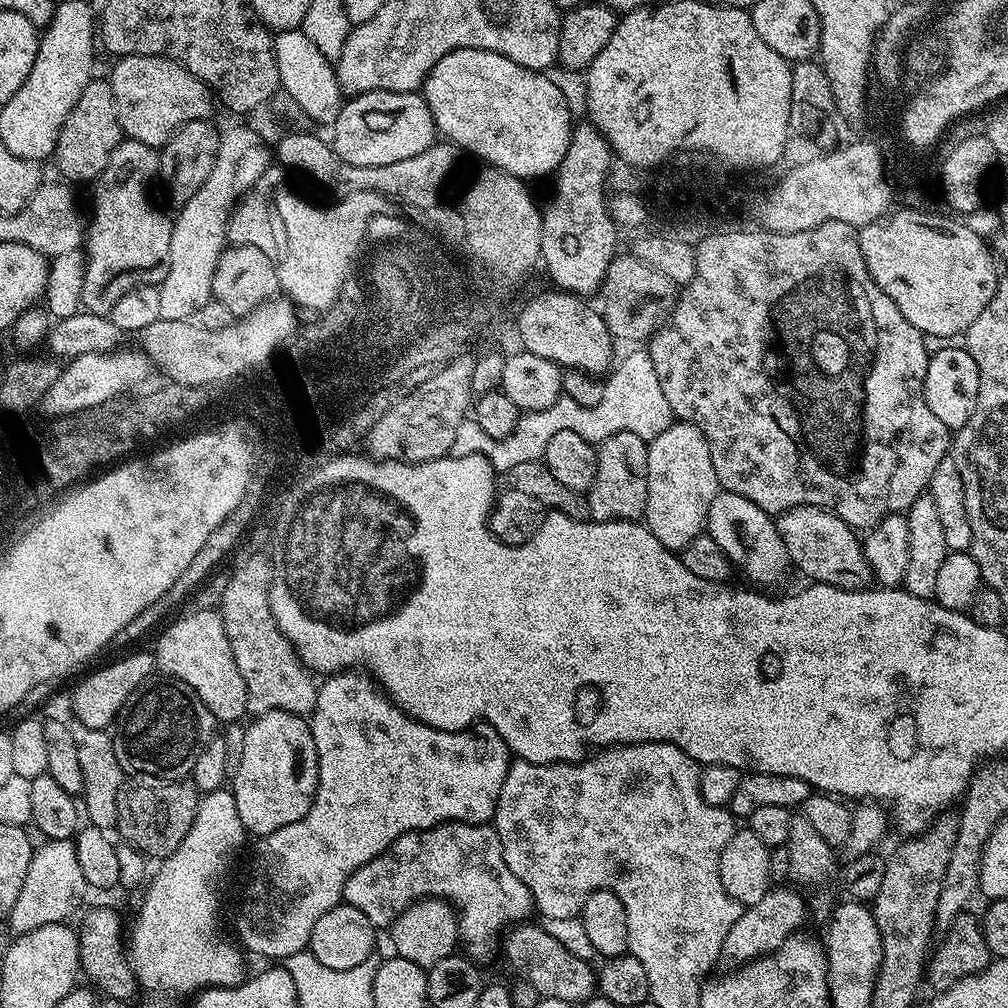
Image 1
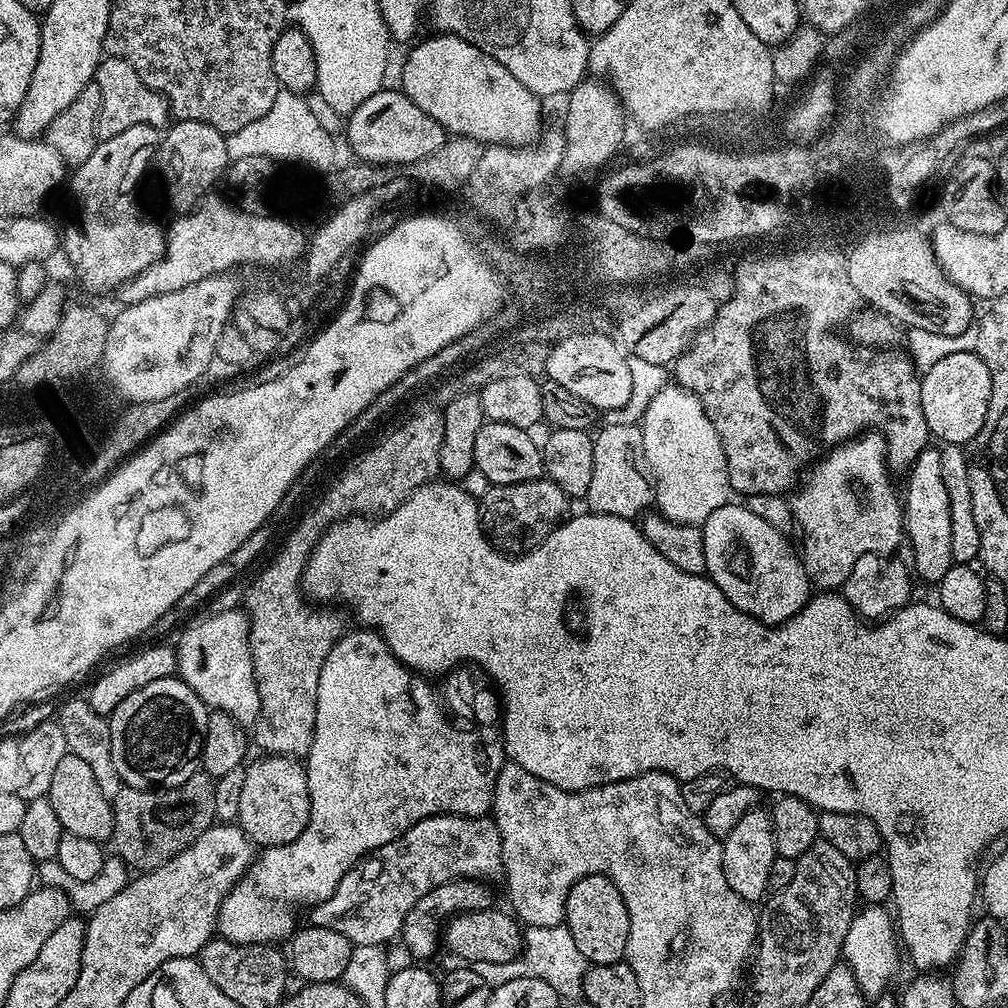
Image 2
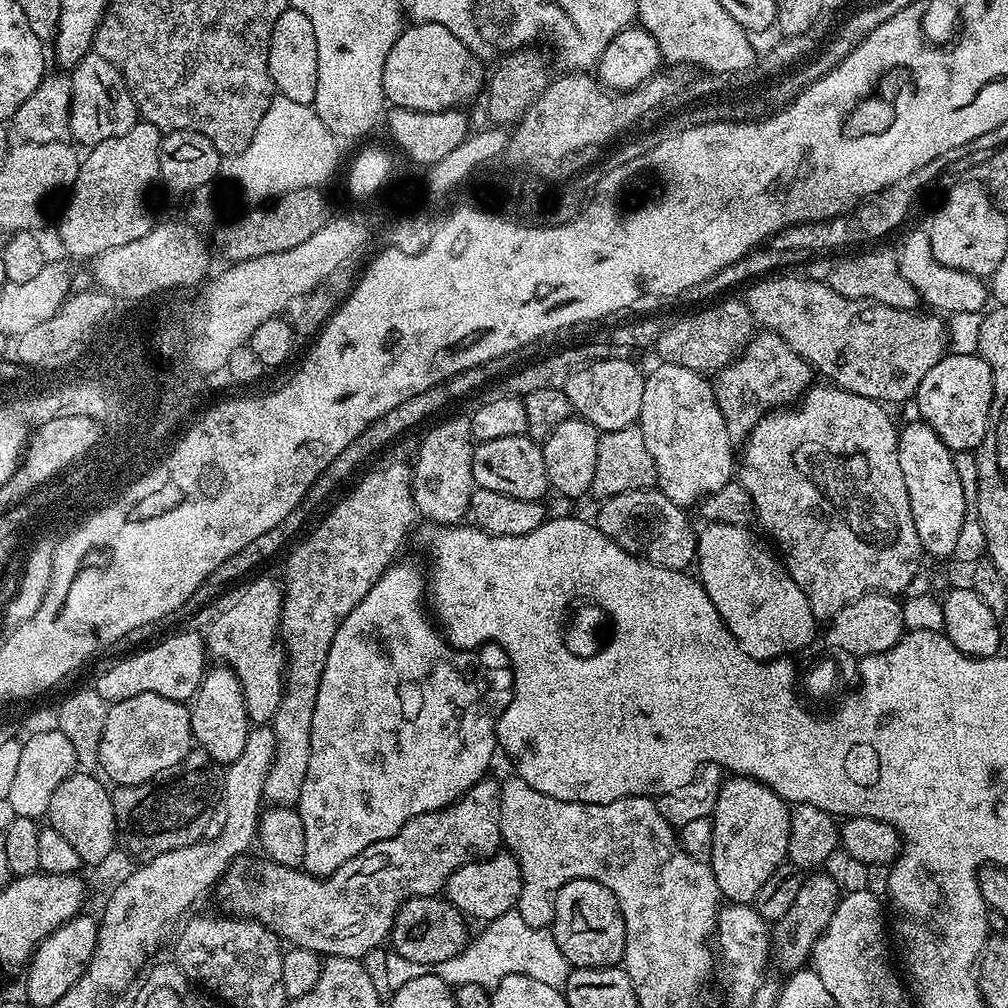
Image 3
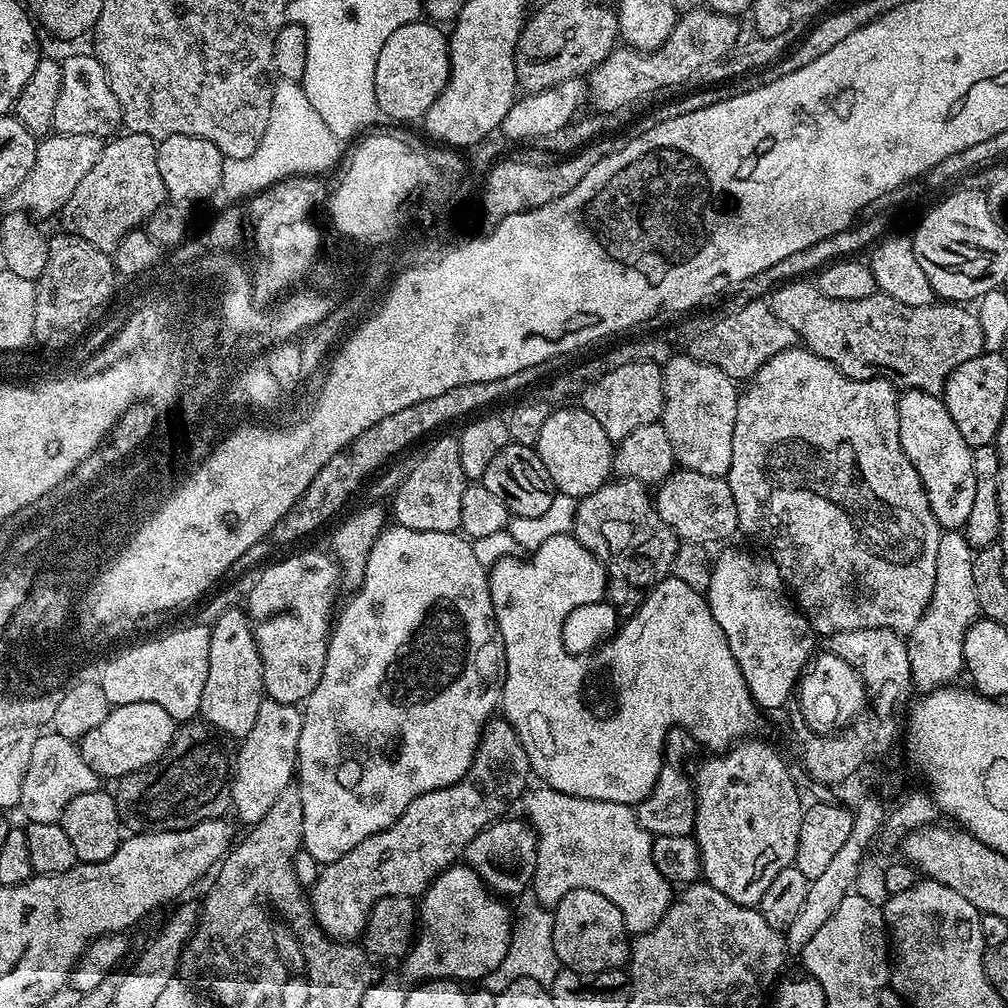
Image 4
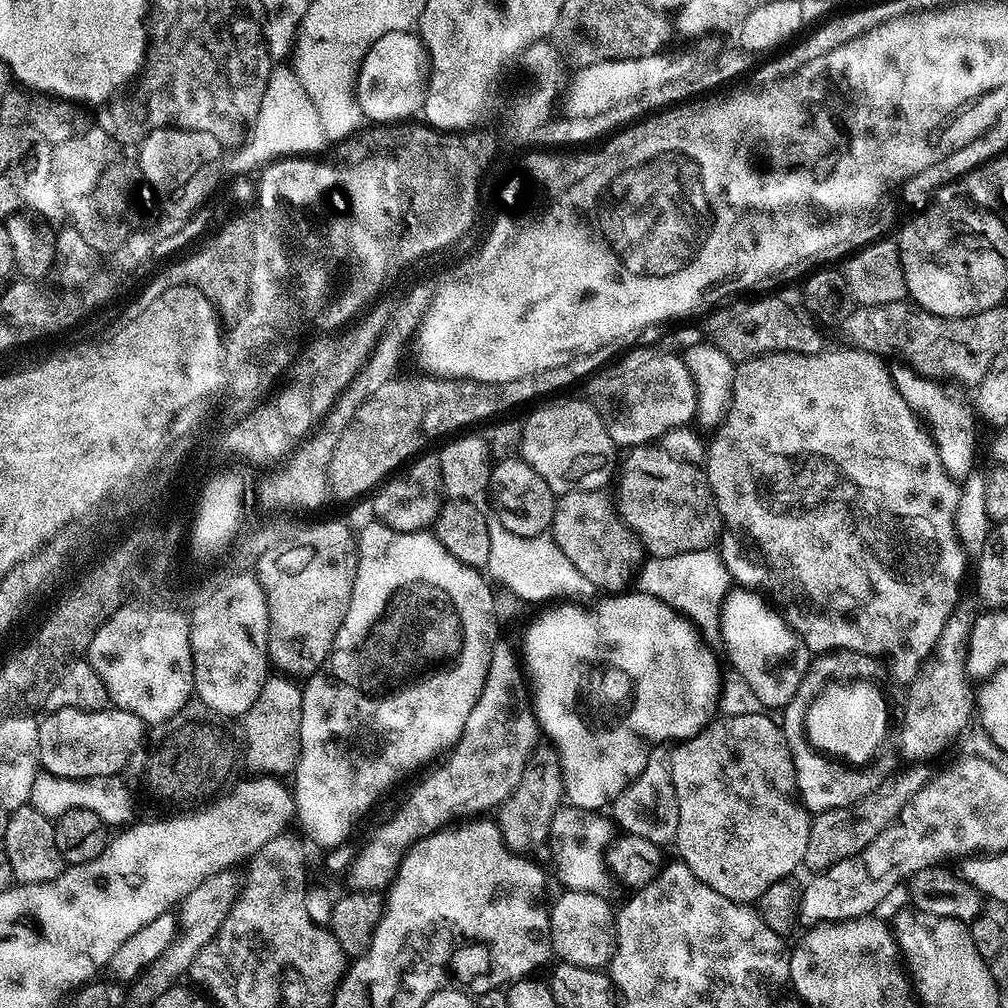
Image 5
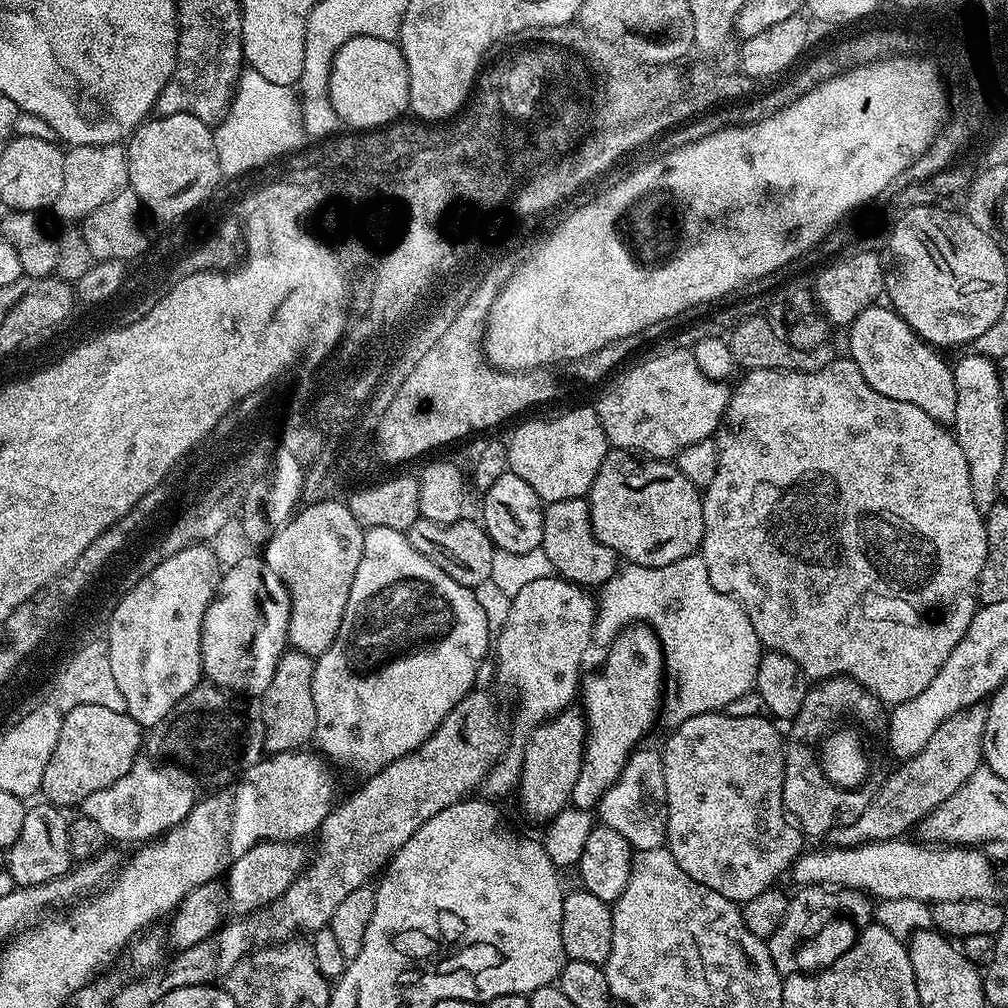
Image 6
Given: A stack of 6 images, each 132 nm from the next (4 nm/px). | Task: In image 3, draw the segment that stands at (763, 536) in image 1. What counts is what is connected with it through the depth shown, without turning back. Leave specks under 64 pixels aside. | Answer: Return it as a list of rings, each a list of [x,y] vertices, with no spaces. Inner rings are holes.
[[[715,522],[703,526],[696,538],[698,579],[742,650],[755,660],[765,661],[791,657],[791,652],[806,647],[816,636],[818,621],[781,557],[764,545],[751,527]]]

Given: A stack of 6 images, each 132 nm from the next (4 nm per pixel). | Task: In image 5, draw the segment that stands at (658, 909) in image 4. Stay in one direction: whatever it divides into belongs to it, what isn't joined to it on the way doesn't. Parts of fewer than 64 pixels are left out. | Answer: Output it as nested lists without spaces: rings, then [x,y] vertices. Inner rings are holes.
[[[561,806],[556,809],[554,818],[550,822],[550,834],[548,839],[550,841],[550,849],[552,848],[552,864],[556,867],[556,876],[555,879],[559,883],[563,884],[565,889],[574,891],[574,892],[593,892],[599,896],[607,897],[609,895],[608,891],[612,888],[612,882],[614,883],[613,873],[610,871],[609,861],[606,859],[606,853],[609,851],[610,845],[613,843],[614,835],[612,836],[612,828],[614,832],[614,824],[607,815],[601,814],[600,812],[583,812],[581,808],[574,808],[571,806]]]

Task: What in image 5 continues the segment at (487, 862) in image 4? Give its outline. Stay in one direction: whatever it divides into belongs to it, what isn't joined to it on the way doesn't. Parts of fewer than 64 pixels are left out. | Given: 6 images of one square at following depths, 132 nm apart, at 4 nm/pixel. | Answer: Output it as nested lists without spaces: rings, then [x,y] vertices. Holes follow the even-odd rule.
[[[537,747],[526,762],[526,770],[522,770],[522,779],[519,780],[518,786],[514,786],[510,798],[501,802],[494,816],[494,823],[502,834],[505,846],[511,852],[519,854],[532,854],[535,848],[540,848],[543,844],[545,847],[549,843],[550,822],[564,799],[560,759],[555,748]]]

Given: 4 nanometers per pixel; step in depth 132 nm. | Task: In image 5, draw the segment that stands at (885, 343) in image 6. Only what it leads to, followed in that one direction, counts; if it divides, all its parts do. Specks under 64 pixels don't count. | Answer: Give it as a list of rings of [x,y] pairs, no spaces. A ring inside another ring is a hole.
[[[896,366],[891,369],[892,381],[906,398],[906,406],[916,416],[920,417],[928,435],[932,437],[936,453],[948,476],[956,482],[963,481],[974,471],[972,464],[976,460],[976,424],[977,417],[974,415],[973,405],[963,396],[959,387],[948,382],[931,380],[928,376],[919,376],[913,368],[907,366]]]

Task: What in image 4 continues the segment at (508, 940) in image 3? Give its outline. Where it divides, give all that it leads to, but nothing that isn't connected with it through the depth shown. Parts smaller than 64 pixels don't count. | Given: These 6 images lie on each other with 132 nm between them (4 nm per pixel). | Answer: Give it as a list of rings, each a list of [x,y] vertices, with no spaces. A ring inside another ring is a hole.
[[[530,890],[521,892],[515,897],[514,912],[516,917],[512,925],[512,941],[506,950],[506,956],[502,958],[500,965],[482,981],[483,987],[489,988],[494,993],[506,987],[506,982],[514,980],[532,980],[535,984],[551,986],[556,975],[562,970],[560,959],[554,950],[552,912],[540,904],[536,895]]]

